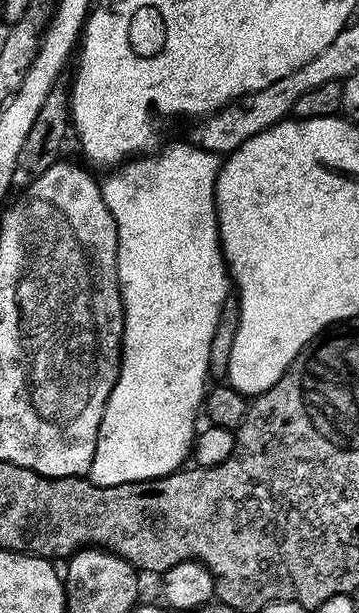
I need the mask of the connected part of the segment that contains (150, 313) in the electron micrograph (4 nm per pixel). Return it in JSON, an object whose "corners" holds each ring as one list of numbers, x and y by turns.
{"corners":[[198,144,171,145,160,148,154,155,139,155,118,168,107,178,102,178,103,198,117,223,117,279,123,300,123,355,119,358,119,378,109,395,105,415,97,435,97,451,93,451,93,463,89,479,94,485,113,487,134,481,153,481,157,477,168,477,188,460,197,436,195,416,200,416,205,400,205,390,209,385,209,343,213,343,213,331,217,331,217,315,229,296,229,270,223,259,223,249,219,245,219,220,215,214,215,180,219,177,220,154,199,148]]}

